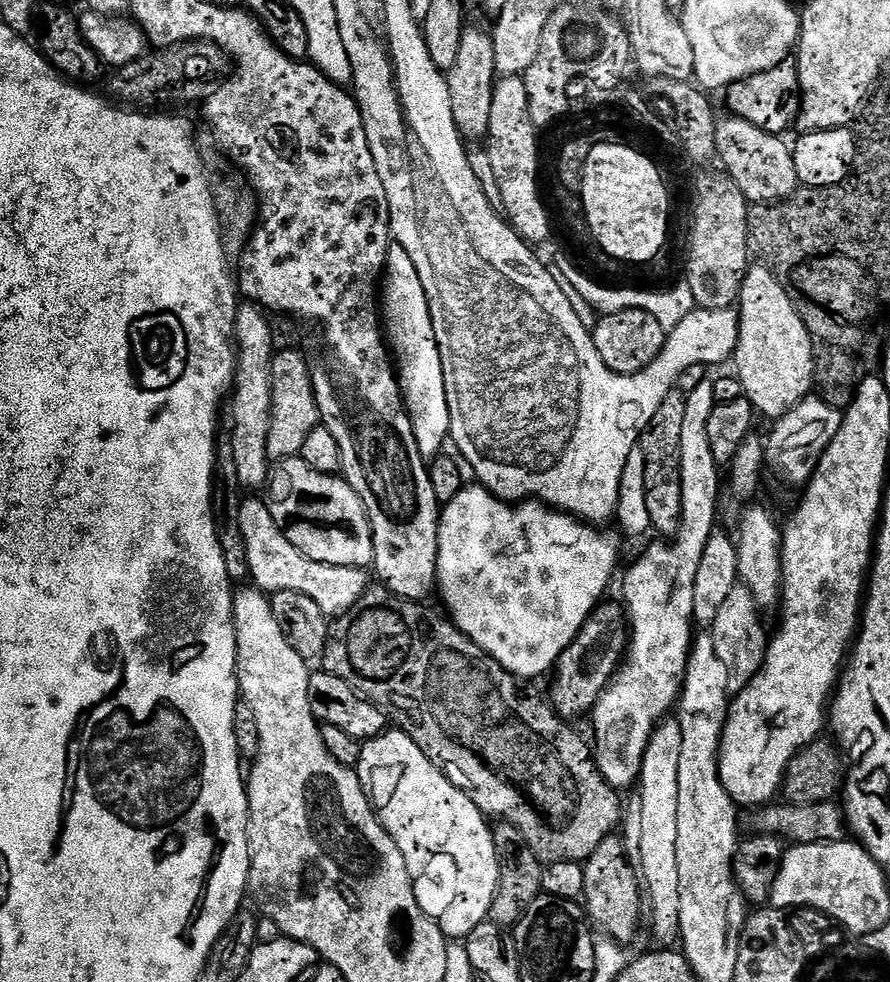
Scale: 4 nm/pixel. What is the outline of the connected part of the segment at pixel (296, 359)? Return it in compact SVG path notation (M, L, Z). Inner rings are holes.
M288 348L285 352L277 351L272 360L272 417L270 418L270 438L266 442L269 461L277 462L299 457L303 443L310 435L310 430L321 427L320 407L316 401L316 391L312 385L312 369L307 355Z

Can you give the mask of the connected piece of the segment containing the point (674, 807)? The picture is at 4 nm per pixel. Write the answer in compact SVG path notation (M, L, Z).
M668 718L661 721L657 725L655 731L652 733L651 740L647 744L646 754L643 756L643 766L640 771L640 778L638 781L638 789L640 788L640 817L637 817L637 824L639 826L639 861L638 868L640 876L646 891L646 898L650 900L650 910L652 912L652 934L657 944L662 948L673 947L678 941L680 936L680 919L679 919L679 869L678 869L678 769L679 769L679 755L682 754L682 730L679 726L677 719Z

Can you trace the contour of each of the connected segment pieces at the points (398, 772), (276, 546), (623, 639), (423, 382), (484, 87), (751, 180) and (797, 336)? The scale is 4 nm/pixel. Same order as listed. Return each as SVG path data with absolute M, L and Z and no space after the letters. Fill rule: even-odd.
M385 730L381 736L376 736L373 740L363 741L362 745L360 761L354 767L355 774L360 780L360 785L364 787L366 798L372 803L372 809L376 812L378 822L386 830L386 834L390 834L390 838L394 838L398 850L402 850L402 858L406 858L406 870L410 870L410 878L414 886L414 898L418 898L418 906L431 920L435 920L437 926L442 930L442 934L449 941L463 941L472 933L474 926L488 920L488 911L494 902L496 887L500 881L500 857L497 856L496 847L492 841L492 828L489 821L484 813L478 810L476 803L465 792L457 790L450 783L448 777L438 770L438 766L434 766L434 762L430 762L430 758L426 758L426 754L422 754L422 750L418 750L418 746L414 746L414 742L406 733L399 730Z
M245 499L239 508L239 522L242 538L246 543L249 577L261 591L271 594L294 590L295 593L305 594L316 601L324 616L329 618L343 616L367 592L370 581L367 580L367 573L363 569L307 560L288 542L263 499Z
M601 603L588 617L572 645L556 661L556 681L552 684L550 703L558 716L573 718L572 716L580 716L583 712L591 713L625 659L630 643L630 621L623 603L608 603Z
M395 242L389 243L384 274L382 277L382 327L386 343L394 357L394 367L400 381L400 393L404 399L404 409L414 430L414 438L418 442L418 450L425 458L435 458L445 451L444 440L449 439L450 406L446 402L446 378L442 374L442 354L438 350L438 338L434 338L434 322L430 318L430 302L426 298L426 290L422 287L422 278L418 278L418 266Z
M465 27L458 58L446 75L450 86L450 110L454 110L454 122L460 135L468 142L483 141L490 126L490 102L494 102L494 86L498 79L491 35L480 28Z
M731 114L716 121L717 157L723 171L742 190L752 204L775 204L787 200L801 187L798 170L794 170L794 158L790 144L780 136L772 136L766 130L754 126Z
M762 262L753 263L744 276L738 311L740 333L734 375L757 413L775 422L809 399L811 392L808 391L813 391L816 359L812 353L812 339L794 302L790 302L790 294L786 294L782 282L778 282Z

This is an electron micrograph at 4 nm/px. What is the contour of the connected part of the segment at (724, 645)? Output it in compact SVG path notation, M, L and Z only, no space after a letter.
M737 586L727 595L726 602L719 609L718 616L710 627L714 649L722 664L729 670L729 686L732 690L746 687L764 667L764 655L768 652L770 636L769 633L764 633L760 615L762 612L752 596L752 591Z

